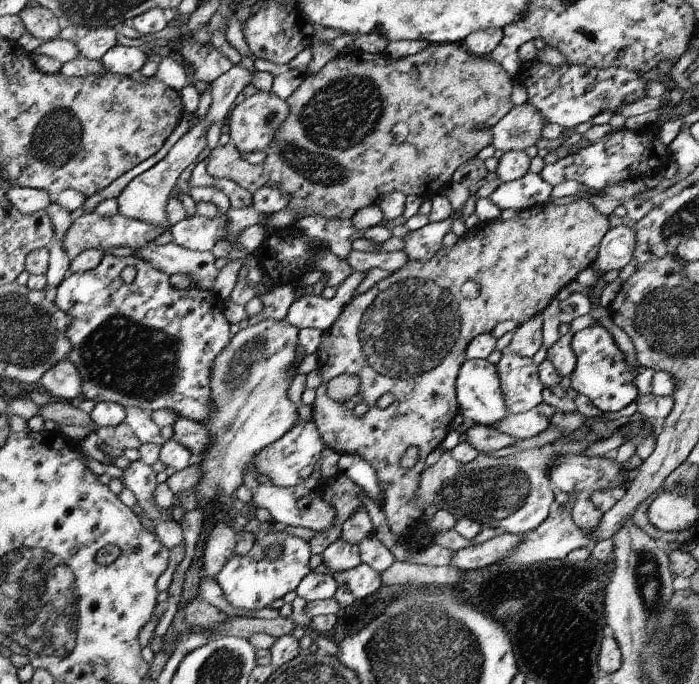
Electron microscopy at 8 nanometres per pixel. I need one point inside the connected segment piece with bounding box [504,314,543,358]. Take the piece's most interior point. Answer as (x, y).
(528, 339)

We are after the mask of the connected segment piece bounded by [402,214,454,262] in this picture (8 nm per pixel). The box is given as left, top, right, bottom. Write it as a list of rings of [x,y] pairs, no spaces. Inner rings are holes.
[[[450,214],[443,222],[429,223],[420,230],[411,231],[402,238],[404,241],[404,253],[409,259],[428,262],[440,248],[442,248],[443,238],[452,232],[452,220],[454,214]]]

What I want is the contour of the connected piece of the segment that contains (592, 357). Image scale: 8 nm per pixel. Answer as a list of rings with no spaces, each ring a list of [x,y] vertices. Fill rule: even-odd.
[[[598,324],[590,325],[574,334],[570,346],[576,358],[574,372],[570,376],[573,393],[584,394],[604,414],[618,412],[638,397],[634,380],[643,368],[626,364],[624,354],[606,328]]]

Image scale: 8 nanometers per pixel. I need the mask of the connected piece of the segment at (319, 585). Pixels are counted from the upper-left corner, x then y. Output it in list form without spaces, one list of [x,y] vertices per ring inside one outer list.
[[[318,569],[311,571],[295,589],[298,597],[306,599],[307,602],[329,600],[335,596],[338,582],[334,580],[333,574],[328,570]]]

